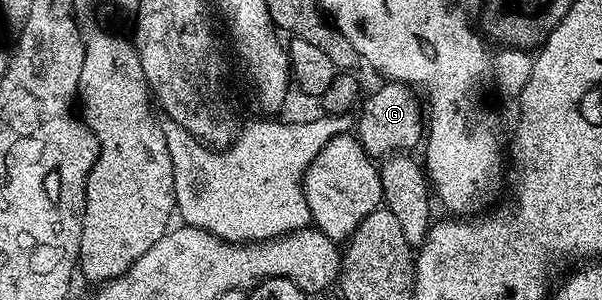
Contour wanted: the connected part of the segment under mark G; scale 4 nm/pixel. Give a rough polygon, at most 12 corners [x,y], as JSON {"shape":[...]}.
{"shape":[[399,81],[362,102],[357,138],[372,159],[415,151],[420,94]]}

